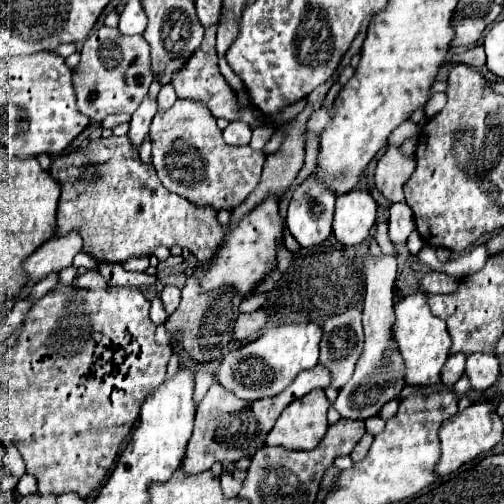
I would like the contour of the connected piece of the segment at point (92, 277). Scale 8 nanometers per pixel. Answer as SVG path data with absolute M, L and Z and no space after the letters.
M88 271L86 275L76 275L74 287L82 287L82 289L106 289L106 281L102 279L102 275L98 271Z

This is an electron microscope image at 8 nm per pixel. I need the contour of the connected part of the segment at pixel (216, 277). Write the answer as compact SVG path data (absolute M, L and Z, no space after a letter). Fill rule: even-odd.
M268 199L260 207L256 207L256 211L252 211L252 215L248 215L248 219L244 219L244 223L236 227L236 231L232 231L228 243L224 243L218 255L208 263L208 271L202 279L202 291L212 291L222 285L232 285L238 293L252 291L256 283L262 281L276 265L276 247L282 241L282 231L284 225L278 215L278 203L272 203L272 199Z

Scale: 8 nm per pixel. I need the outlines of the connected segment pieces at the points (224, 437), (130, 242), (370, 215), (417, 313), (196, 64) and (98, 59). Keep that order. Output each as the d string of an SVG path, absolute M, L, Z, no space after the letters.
M316 365L310 371L298 373L294 383L290 387L286 387L282 393L278 393L276 397L260 399L260 401L236 399L232 393L224 391L224 387L214 383L198 405L194 431L192 431L190 441L188 441L184 461L180 465L182 473L196 475L196 473L208 471L216 461L222 463L222 467L228 467L242 457L252 457L260 447L266 445L268 431L274 427L274 421L278 419L278 415L282 413L282 409L288 403L300 399L300 395L306 395L316 387L326 389L328 383L330 383L330 375L328 375L328 369L322 365Z
M110 135L110 137L106 137L106 139L100 137L100 139L86 141L84 145L76 147L76 149L70 151L68 155L62 155L62 157L54 159L52 165L50 165L50 169L48 169L48 173L60 183L60 189L62 189L62 195L60 195L60 201L58 201L58 213L56 213L54 237L62 237L62 235L68 235L68 233L72 233L72 231L78 231L80 237L82 237L82 241L84 241L84 245L82 245L82 253L86 253L86 255L98 259L98 263L118 263L118 265L124 265L126 259L130 259L130 257L152 257L154 249L160 247L160 245L164 245L164 247L168 247L168 249L174 247L174 245L180 245L180 247L184 247L184 249L190 249L190 251L196 255L196 259L198 259L200 263L204 263L204 261L208 261L208 257L212 257L212 253L216 251L216 245L220 243L220 231L222 231L222 225L216 221L216 211L212 211L212 207L196 207L196 205L188 203L186 199L182 199L180 195L168 191L168 189L160 183L160 179L156 177L154 167L152 167L152 165L146 165L146 163L140 161L138 151L134 149L134 145L132 145L132 141L128 139L128 135L122 135L122 137Z
M352 189L338 195L334 209L332 233L342 245L358 245L374 227L376 221L376 201L368 191Z
M414 293L402 299L396 307L396 321L392 325L392 339L404 359L404 381L406 385L434 387L440 383L440 369L448 359L448 347L452 345L446 331L446 323L430 313L428 303L424 303L424 293Z
M218 19L218 23L214 23L214 25L210 25L210 27L206 29L202 45L200 45L200 47L190 55L190 59L174 73L172 85L174 85L176 95L178 95L180 99L198 99L198 101L206 103L216 119L218 119L218 117L224 117L224 119L228 119L228 121L244 121L244 123L248 123L250 127L258 127L258 125L262 125L264 115L262 115L258 109L254 109L254 107L248 107L248 109L242 111L242 109L238 107L238 99L236 99L234 89L228 85L228 81L224 79L224 75L222 75L220 69L218 69L218 55L216 55L216 47L214 47L218 25L220 25L220 19Z
M102 25L96 29L80 51L82 59L72 71L74 91L78 95L78 109L94 121L102 121L110 113L128 113L136 111L140 99L148 93L152 83L150 69L150 47L142 35L126 37L118 29Z

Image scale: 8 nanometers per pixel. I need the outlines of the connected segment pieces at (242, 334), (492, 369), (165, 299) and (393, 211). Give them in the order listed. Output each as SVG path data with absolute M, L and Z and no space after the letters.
M258 309L254 313L248 313L248 315L240 315L238 321L236 321L236 327L234 327L234 333L236 333L236 339L246 339L250 337L256 329L264 327L268 321L268 313Z
M472 353L466 359L466 377L470 381L470 389L484 391L488 389L500 375L500 361L494 355Z
M166 285L166 287L162 289L162 293L160 293L160 299L162 299L162 303L164 303L166 313L170 315L172 311L176 311L176 307L178 307L178 303L180 303L180 289L174 287L174 285Z
M394 203L390 207L390 231L388 231L388 237L392 239L394 245L404 245L408 235L416 229L414 225L414 215L412 215L412 209L406 205L406 203Z

